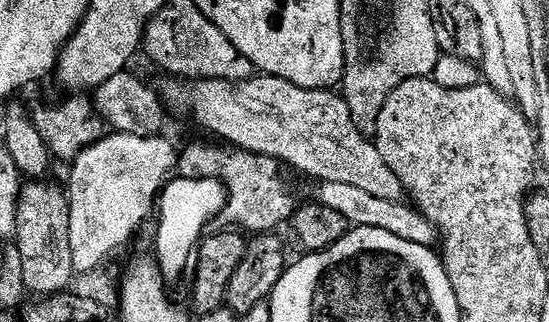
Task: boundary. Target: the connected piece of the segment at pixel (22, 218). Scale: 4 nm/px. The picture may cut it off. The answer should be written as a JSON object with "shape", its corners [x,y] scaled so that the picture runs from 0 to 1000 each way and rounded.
{"shape":[[[91,562],[42,565],[33,615],[33,671],[29,674],[29,764],[36,773],[36,801],[44,823],[44,885],[62,922],[109,916],[138,863],[131,823],[131,761],[128,758],[128,624],[118,590],[113,593]]]}

